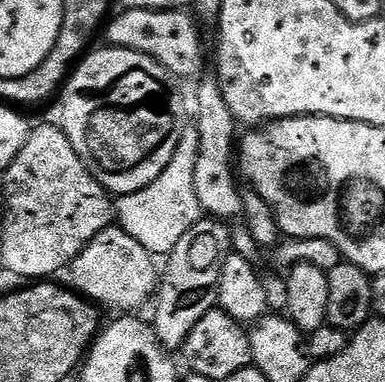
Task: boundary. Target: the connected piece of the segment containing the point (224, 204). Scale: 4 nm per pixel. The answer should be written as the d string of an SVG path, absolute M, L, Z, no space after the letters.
M204 75L199 81L197 88L197 121L195 127L199 138L199 152L194 171L195 194L201 206L202 211L212 219L218 219L224 222L231 222L231 219L239 218L243 213L243 199L240 189L237 190L235 180L237 181L233 161L235 158L235 128L237 121L228 108L224 100L222 83L216 75Z

